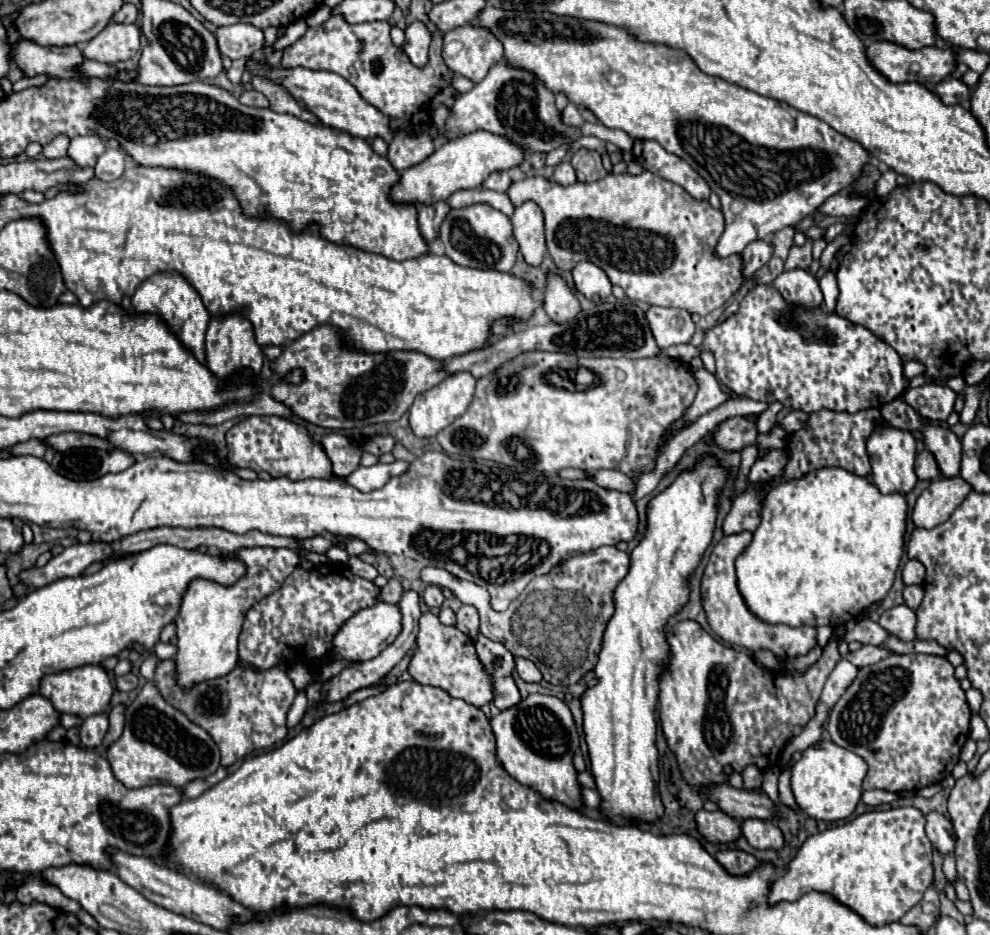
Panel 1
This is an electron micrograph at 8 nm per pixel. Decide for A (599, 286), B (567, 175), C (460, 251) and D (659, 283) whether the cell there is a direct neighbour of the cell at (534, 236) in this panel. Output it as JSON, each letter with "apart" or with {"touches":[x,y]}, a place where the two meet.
{"A":"apart","B":"apart","C":{"touches":[514,235]},"D":{"touches":[543,219]}}

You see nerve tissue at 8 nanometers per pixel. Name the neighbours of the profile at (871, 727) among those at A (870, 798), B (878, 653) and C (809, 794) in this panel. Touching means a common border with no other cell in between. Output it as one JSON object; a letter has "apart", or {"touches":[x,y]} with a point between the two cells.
{"A":{"touches":[882,789]},"B":{"touches":[877,662]},"C":{"touches":[853,753]}}

